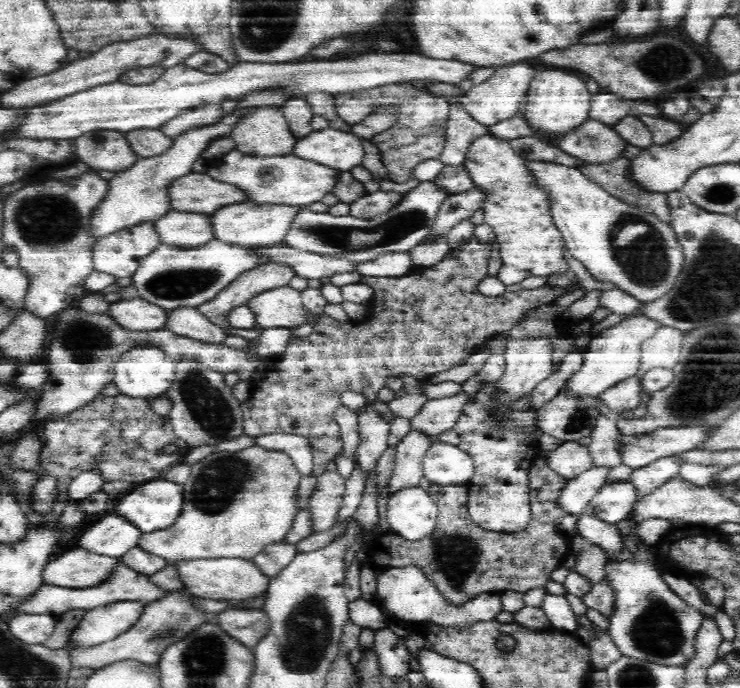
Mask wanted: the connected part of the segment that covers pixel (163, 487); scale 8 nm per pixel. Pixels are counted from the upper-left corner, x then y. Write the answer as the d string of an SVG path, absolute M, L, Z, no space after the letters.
M152 480L148 484L144 482L127 491L126 496L120 500L113 512L116 512L117 516L124 517L124 520L132 522L143 533L164 530L176 522L180 514L181 503L184 502L183 494L183 485L170 480Z

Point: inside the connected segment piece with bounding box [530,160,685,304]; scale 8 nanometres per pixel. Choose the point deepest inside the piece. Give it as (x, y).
(617, 242)

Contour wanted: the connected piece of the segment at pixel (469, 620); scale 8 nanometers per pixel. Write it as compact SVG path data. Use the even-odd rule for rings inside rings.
M415 566L404 569L390 569L386 573L377 575L377 593L384 600L389 614L386 619L399 621L411 626L420 623L436 623L443 625L470 625L480 620L492 621L496 614L502 612L502 603L498 593L482 592L469 604L463 607L453 607L440 596L436 588L433 588L432 581L420 572Z

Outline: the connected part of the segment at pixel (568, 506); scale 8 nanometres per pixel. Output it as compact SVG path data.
M591 466L576 478L569 480L560 494L558 505L572 514L581 515L598 490L606 484L610 469L608 466Z

